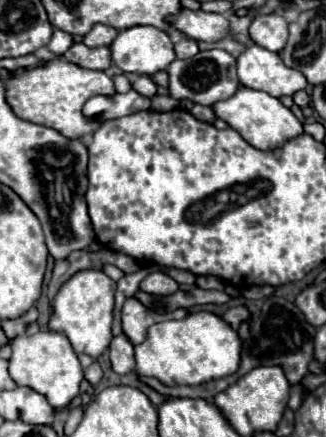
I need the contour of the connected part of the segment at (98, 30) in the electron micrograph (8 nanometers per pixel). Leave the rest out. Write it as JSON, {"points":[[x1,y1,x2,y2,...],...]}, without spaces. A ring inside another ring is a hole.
{"points":[[95,24,91,28,91,32,85,34,83,44,89,46,89,48,95,48,95,46,111,46,111,42,115,40,115,36,117,36,117,30,113,26]]}

